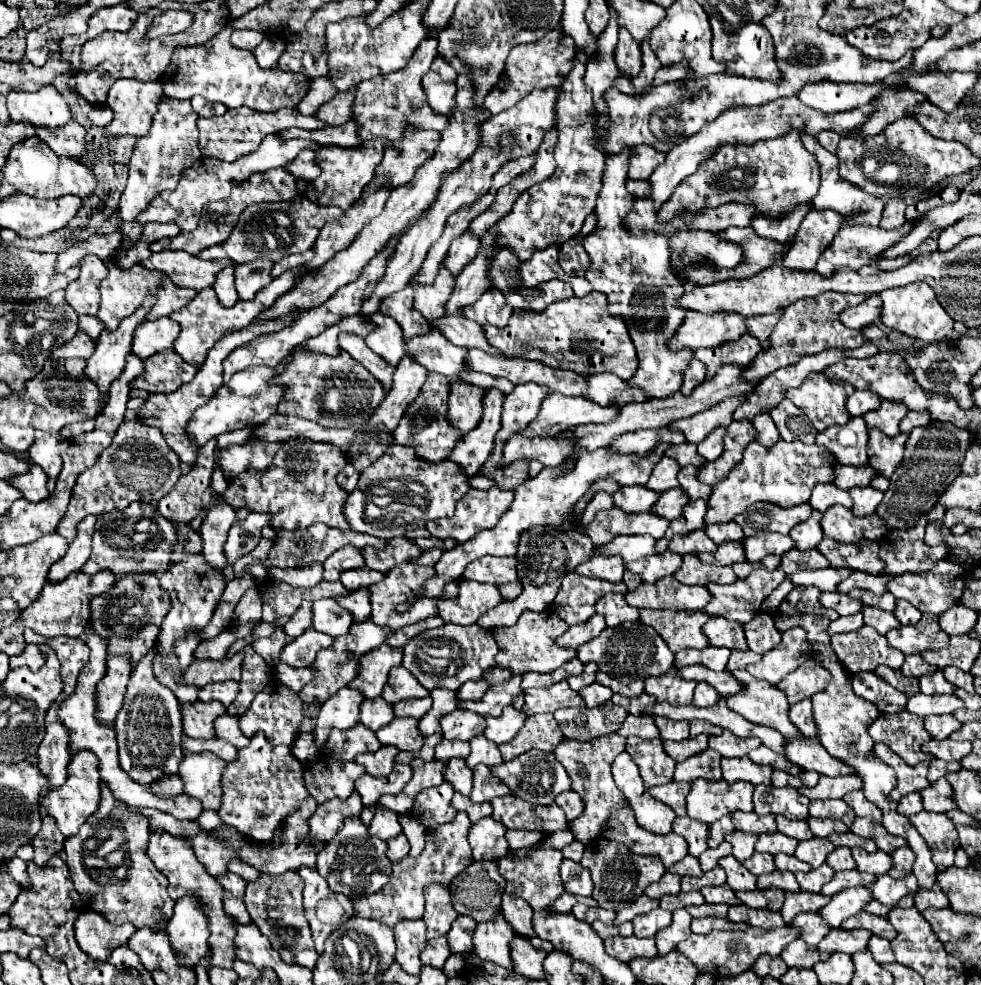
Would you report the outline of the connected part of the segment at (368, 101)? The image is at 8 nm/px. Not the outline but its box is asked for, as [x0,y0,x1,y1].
[353,37,448,141]

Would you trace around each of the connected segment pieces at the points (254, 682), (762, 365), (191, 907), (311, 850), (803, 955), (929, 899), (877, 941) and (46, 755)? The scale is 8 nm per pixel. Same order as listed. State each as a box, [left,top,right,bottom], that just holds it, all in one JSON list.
[[227,645,271,715],[743,295,865,381],[167,895,207,967],[239,796,323,875],[781,939,819,967],[915,887,947,911],[867,935,895,963],[39,699,69,787]]

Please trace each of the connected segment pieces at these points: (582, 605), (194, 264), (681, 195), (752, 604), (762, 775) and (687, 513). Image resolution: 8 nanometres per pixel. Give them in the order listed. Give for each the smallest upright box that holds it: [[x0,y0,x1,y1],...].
[[551,573,627,625],[141,251,237,291],[659,131,819,221],[707,569,785,623],[721,757,773,783],[655,499,707,553]]

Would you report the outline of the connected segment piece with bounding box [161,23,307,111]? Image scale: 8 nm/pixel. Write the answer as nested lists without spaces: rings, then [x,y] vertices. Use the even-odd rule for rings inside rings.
[[[227,23],[213,39],[209,39],[205,45],[191,45],[191,47],[179,47],[175,49],[171,63],[167,67],[167,71],[161,77],[163,83],[163,93],[167,97],[175,97],[175,99],[191,99],[193,95],[201,95],[207,101],[219,101],[225,107],[233,109],[233,107],[251,107],[257,111],[277,111],[281,107],[297,107],[297,103],[303,99],[303,95],[307,91],[299,91],[299,87],[303,85],[301,75],[293,73],[293,71],[281,71],[279,67],[271,67],[271,69],[261,69],[255,61],[255,55],[251,51],[245,49],[237,49],[229,43],[233,29]]]

